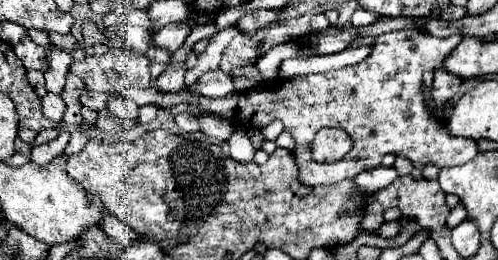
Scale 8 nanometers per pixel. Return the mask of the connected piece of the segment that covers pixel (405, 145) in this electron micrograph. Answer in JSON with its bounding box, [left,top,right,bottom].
[235,30,477,188]

